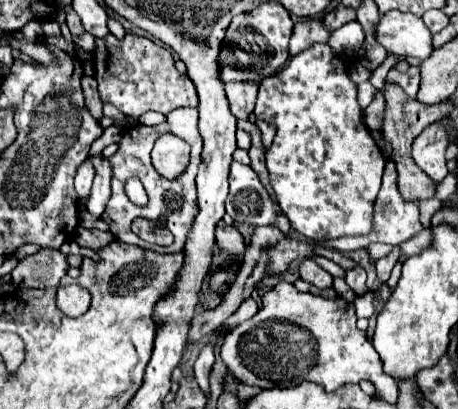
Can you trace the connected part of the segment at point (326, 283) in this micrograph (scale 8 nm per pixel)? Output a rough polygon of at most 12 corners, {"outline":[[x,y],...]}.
{"outline":[[304,260],[300,278],[316,288],[332,288],[332,276],[314,260]]}

